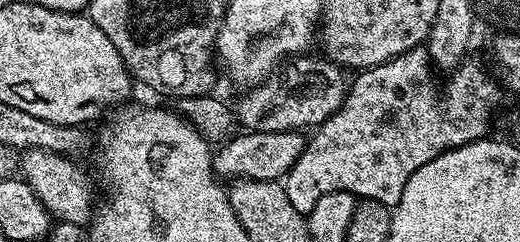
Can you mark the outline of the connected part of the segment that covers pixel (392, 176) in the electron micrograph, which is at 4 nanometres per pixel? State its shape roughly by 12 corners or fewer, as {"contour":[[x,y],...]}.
{"contour":[[420,45],[360,70],[285,177],[303,216],[394,209],[433,157],[488,134],[479,63],[431,84]]}

